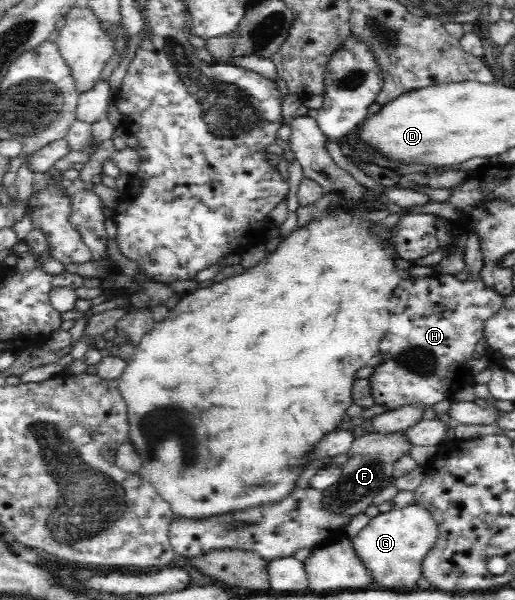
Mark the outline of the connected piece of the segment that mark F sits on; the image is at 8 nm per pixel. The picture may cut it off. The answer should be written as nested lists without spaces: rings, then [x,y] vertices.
[[[373,431],[366,435],[354,438],[346,463],[340,465],[342,475],[339,481],[323,491],[329,498],[331,507],[342,507],[345,511],[364,513],[367,507],[373,505],[373,498],[386,487],[387,481],[394,474],[394,464],[402,456],[409,455],[414,444],[410,441],[406,431],[382,432]]]

